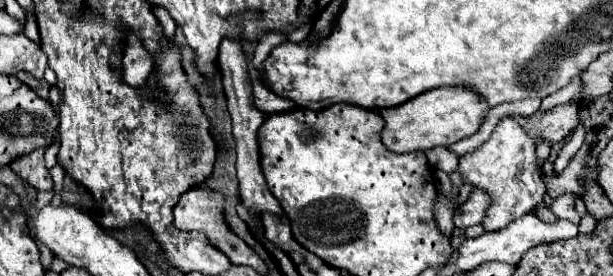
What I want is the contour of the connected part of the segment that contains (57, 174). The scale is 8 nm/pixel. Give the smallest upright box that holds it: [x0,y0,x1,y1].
[50,164,65,204]

